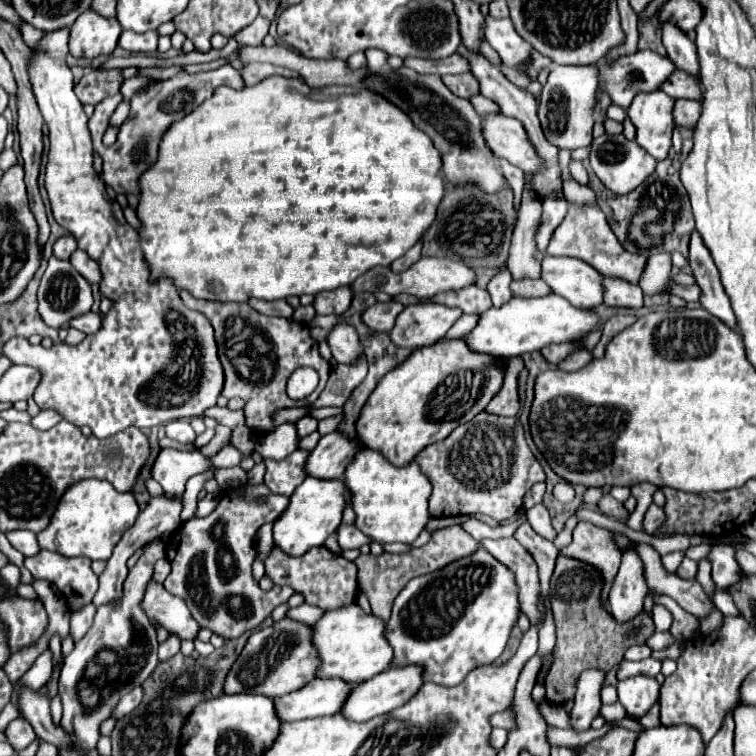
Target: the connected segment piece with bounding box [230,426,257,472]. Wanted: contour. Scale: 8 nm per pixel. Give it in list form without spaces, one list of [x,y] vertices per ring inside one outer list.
[[[247,426],[244,428],[233,429],[230,434],[230,446],[234,446],[240,454],[242,454],[242,468],[248,472],[252,470],[254,466],[254,460],[252,460],[252,450],[256,446],[256,435]]]

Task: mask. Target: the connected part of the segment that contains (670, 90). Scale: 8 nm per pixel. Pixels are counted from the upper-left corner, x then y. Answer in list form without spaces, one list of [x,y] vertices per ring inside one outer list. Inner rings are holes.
[[[676,70],[664,84],[662,90],[674,98],[690,98],[690,100],[702,100],[704,92],[700,86],[700,78],[688,72]]]

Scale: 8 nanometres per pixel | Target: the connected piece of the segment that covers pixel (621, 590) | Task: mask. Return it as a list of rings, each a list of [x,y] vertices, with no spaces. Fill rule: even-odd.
[[[626,548],[622,554],[622,564],[614,576],[608,608],[618,622],[628,622],[638,612],[642,612],[644,596],[648,594],[648,584],[644,576],[644,564],[634,548]]]

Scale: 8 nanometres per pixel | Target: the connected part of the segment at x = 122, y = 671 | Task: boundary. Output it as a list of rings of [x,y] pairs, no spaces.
[[[150,540],[142,550],[144,552],[138,558],[136,566],[128,572],[122,596],[118,600],[112,600],[112,604],[98,606],[92,628],[64,658],[64,668],[58,682],[64,706],[62,726],[72,734],[72,742],[80,750],[96,746],[100,736],[100,722],[110,718],[110,708],[134,686],[140,686],[142,680],[146,680],[158,664],[156,630],[154,626],[150,626],[150,620],[140,604],[146,586],[152,580],[154,562],[158,558],[164,558],[164,542]]]

